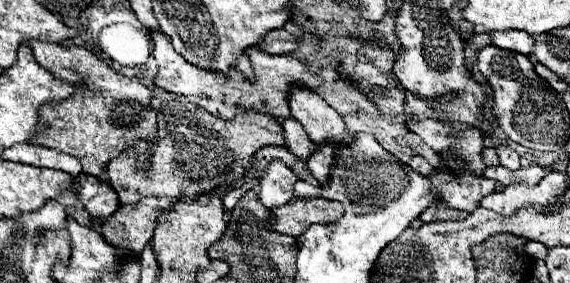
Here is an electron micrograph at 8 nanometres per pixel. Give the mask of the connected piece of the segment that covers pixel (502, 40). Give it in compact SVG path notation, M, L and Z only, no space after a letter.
M512 29L512 31L494 31L492 39L494 39L496 47L510 49L510 51L516 51L516 53L530 55L532 49L534 49L534 39L528 33L516 31L516 29Z

